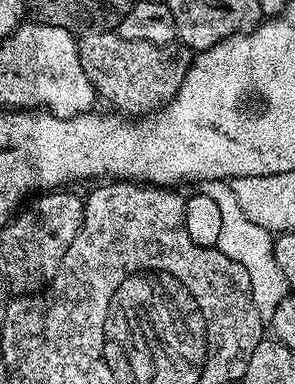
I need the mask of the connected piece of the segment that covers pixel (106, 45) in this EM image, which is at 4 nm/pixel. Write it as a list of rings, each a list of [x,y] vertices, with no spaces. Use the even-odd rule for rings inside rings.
[[[103,29],[81,32],[76,50],[82,71],[86,71],[86,79],[90,79],[97,94],[112,104],[109,106],[128,115],[159,110],[178,91],[178,87],[182,87],[182,79],[190,64],[189,50],[179,44],[142,43],[142,39],[122,39],[119,31]]]

